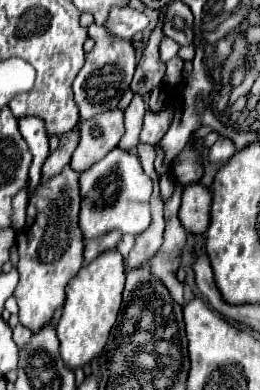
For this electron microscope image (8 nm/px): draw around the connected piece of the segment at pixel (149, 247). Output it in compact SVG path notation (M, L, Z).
M154 191L154 195L152 195L152 225L146 229L146 233L136 237L136 245L130 251L128 267L136 267L136 265L142 265L144 261L152 259L154 253L158 251L158 247L162 245L162 233L164 233L162 203Z

